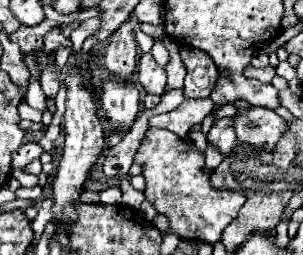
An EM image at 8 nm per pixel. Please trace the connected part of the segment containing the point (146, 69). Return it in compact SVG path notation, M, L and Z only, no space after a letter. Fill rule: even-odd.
M142 54L138 62L138 80L148 94L164 94L166 88L166 70L156 64L152 54Z

